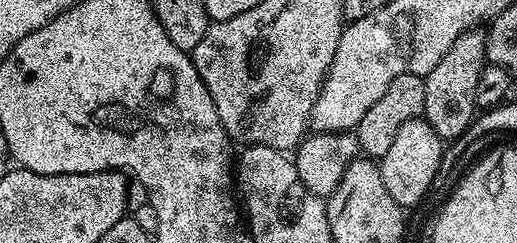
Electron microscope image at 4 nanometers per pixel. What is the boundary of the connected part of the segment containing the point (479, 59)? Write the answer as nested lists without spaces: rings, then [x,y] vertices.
[[[479,28],[468,29],[454,43],[450,43],[450,51],[438,59],[438,67],[430,71],[424,78],[426,87],[426,103],[423,118],[434,127],[434,131],[442,139],[455,139],[463,136],[478,110],[474,103],[474,91],[478,84],[478,75],[482,75],[482,67],[488,61],[486,55],[485,34]]]

